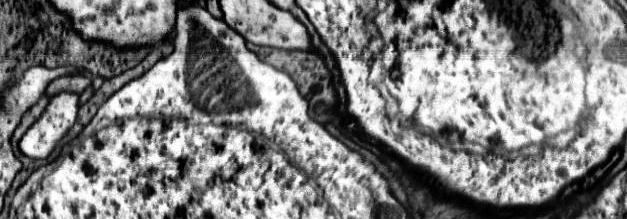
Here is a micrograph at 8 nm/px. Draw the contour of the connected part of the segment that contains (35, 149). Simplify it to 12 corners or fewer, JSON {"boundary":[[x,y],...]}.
{"boundary":[[78,95],[52,97],[20,139],[20,151],[46,159],[76,123]]}

